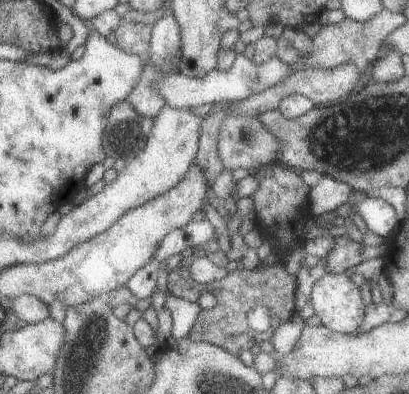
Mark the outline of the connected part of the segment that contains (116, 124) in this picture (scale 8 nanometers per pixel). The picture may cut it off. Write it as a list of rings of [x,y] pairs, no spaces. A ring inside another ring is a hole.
[[[124,100],[119,101],[107,115],[101,137],[104,155],[125,161],[135,157],[143,148],[151,127],[151,118],[135,114]]]

